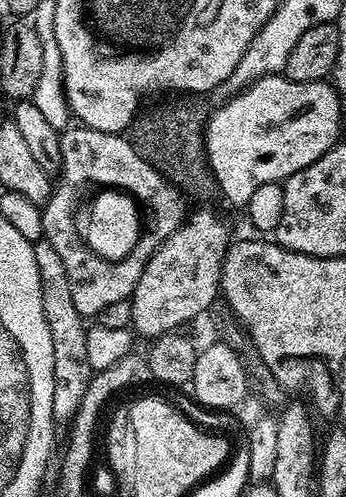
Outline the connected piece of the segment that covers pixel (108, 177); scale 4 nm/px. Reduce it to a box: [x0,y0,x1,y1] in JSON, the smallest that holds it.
[41,126,187,318]

